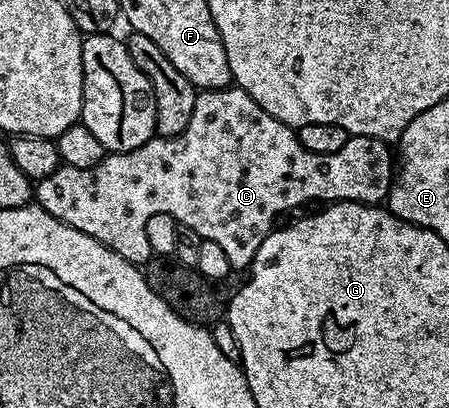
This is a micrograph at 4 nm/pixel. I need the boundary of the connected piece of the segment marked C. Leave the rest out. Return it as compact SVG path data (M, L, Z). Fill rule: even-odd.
M233 84L222 90L203 90L196 100L188 128L174 138L153 137L140 148L123 154L107 153L96 168L59 166L52 176L36 184L36 202L56 220L92 236L124 260L137 263L138 249L144 246L144 231L148 220L157 214L172 215L181 226L192 228L202 239L216 240L228 255L235 271L245 271L251 265L266 239L275 229L278 217L285 210L294 210L305 202L365 202L385 203L396 173L396 158L391 143L356 134L340 148L340 152L317 154L300 144L295 127L268 116L248 92Z

